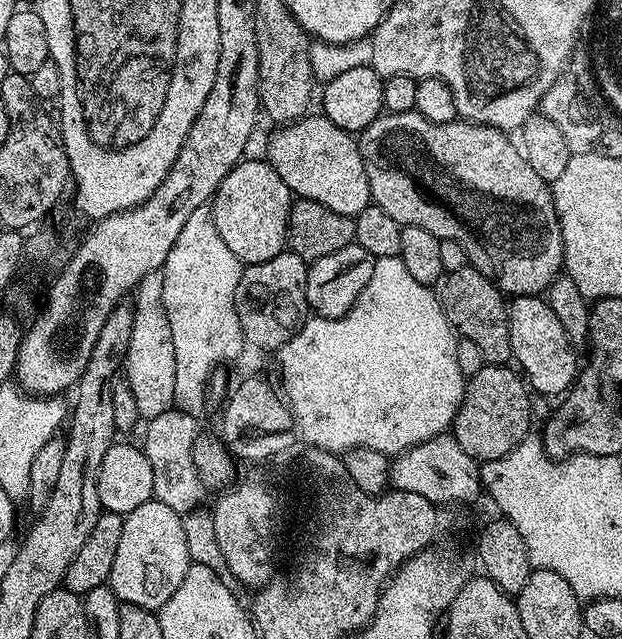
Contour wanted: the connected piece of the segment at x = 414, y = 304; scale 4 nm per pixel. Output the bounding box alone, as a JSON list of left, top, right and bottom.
[276,257,467,456]

